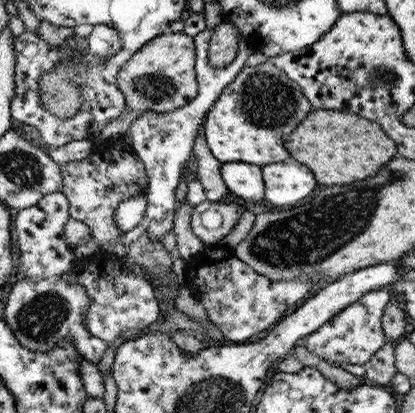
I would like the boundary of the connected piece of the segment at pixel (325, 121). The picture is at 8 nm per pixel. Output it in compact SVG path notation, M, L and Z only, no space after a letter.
M313 109L286 137L284 147L294 159L310 167L316 181L322 185L346 185L372 177L398 153L396 143L380 124L335 109Z

